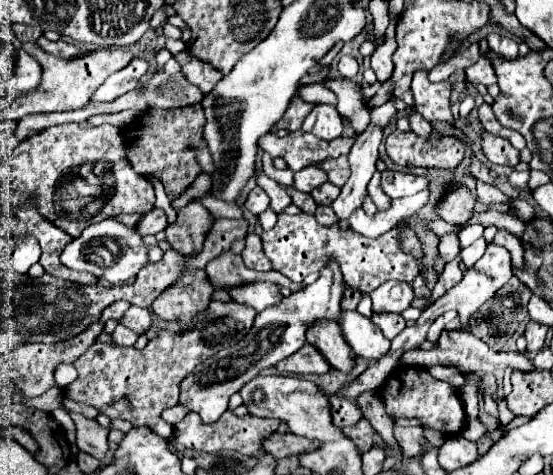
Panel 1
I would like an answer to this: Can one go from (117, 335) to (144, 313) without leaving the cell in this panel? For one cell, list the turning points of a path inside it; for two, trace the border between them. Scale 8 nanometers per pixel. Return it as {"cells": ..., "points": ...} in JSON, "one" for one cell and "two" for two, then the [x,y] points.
{"cells":"two","points":[[119,323],[123,324],[123,327],[133,330],[134,332],[137,332],[139,335]]}

